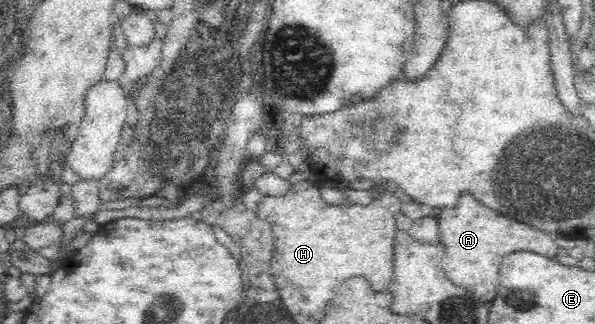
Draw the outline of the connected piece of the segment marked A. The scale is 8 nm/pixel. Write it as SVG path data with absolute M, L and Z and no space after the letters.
M469 193L461 195L458 205L444 207L437 215L438 240L446 245L442 266L446 276L456 285L472 293L480 302L491 303L499 290L499 266L503 258L518 252L530 252L556 259L558 244L553 236L540 232L516 220L486 210Z

